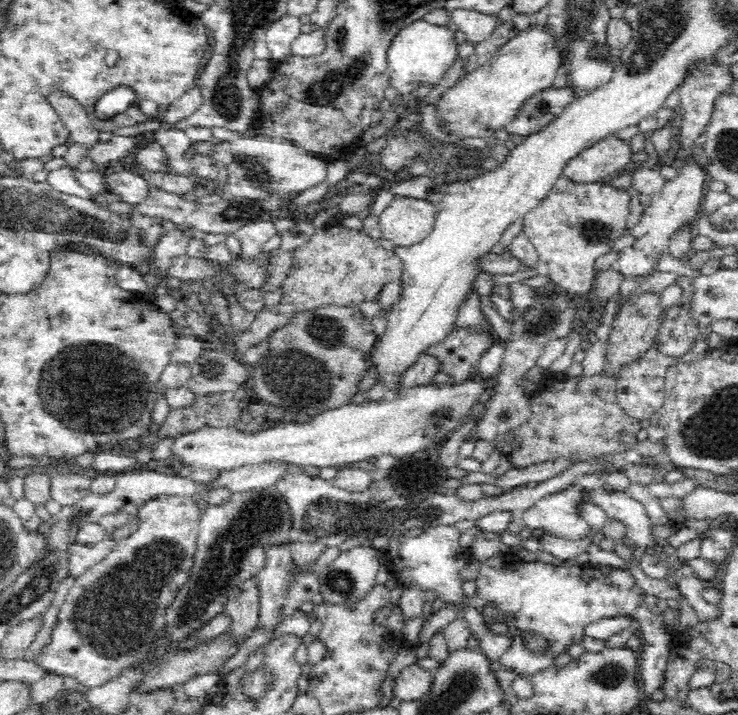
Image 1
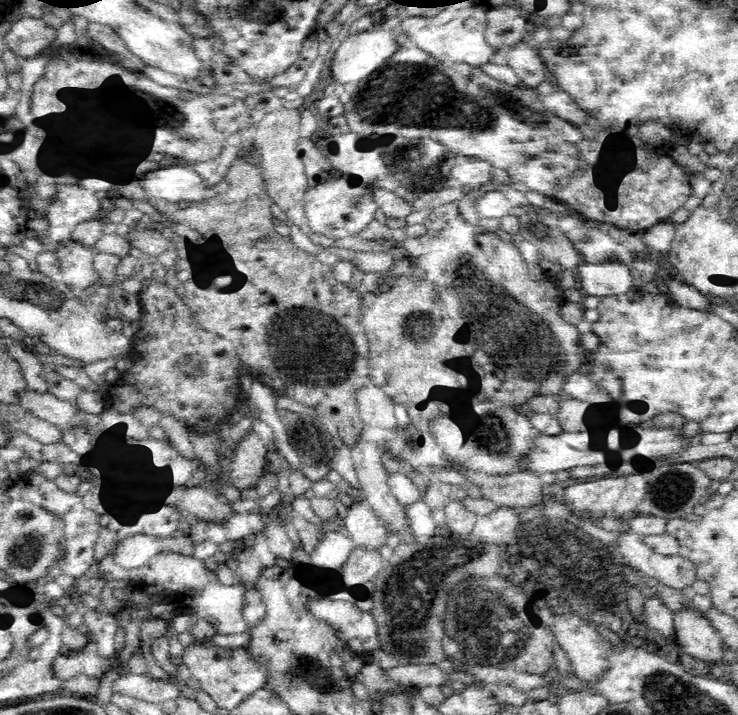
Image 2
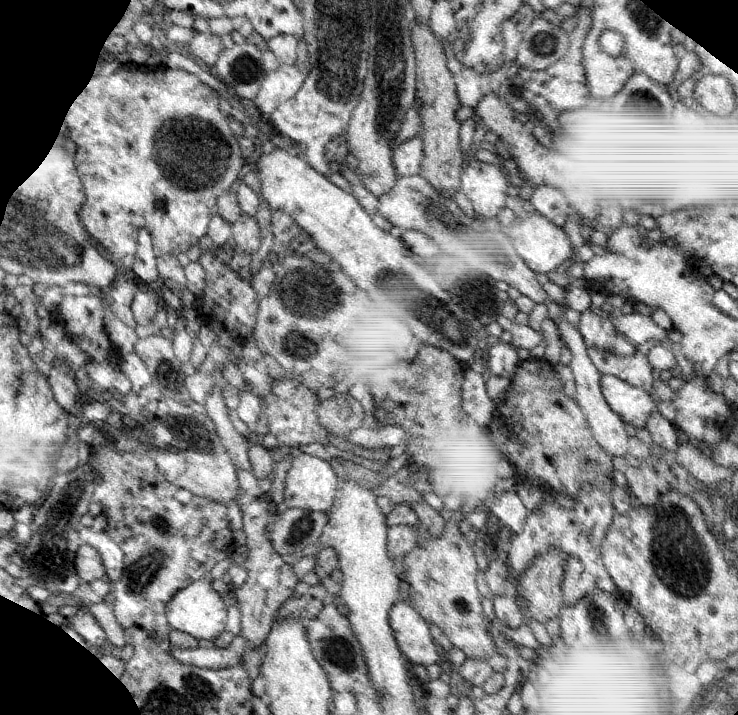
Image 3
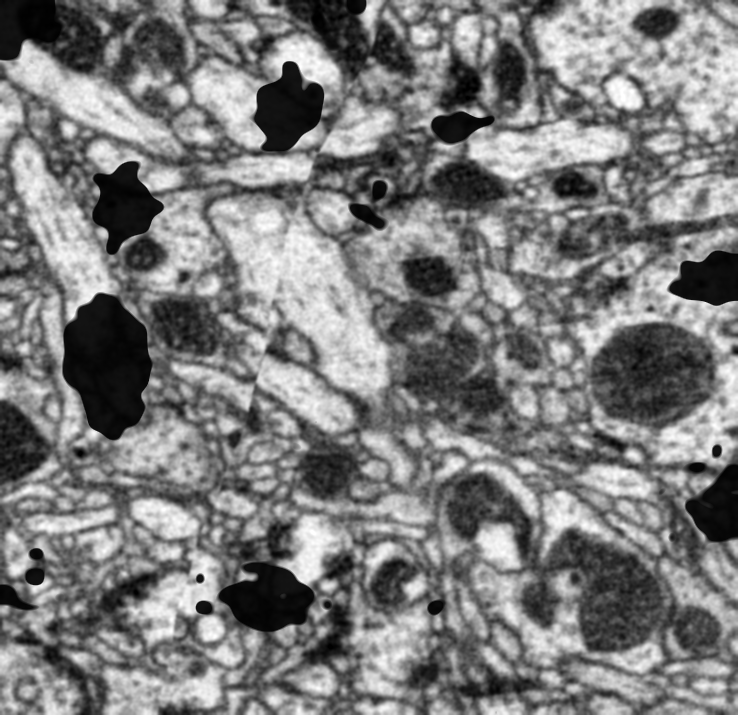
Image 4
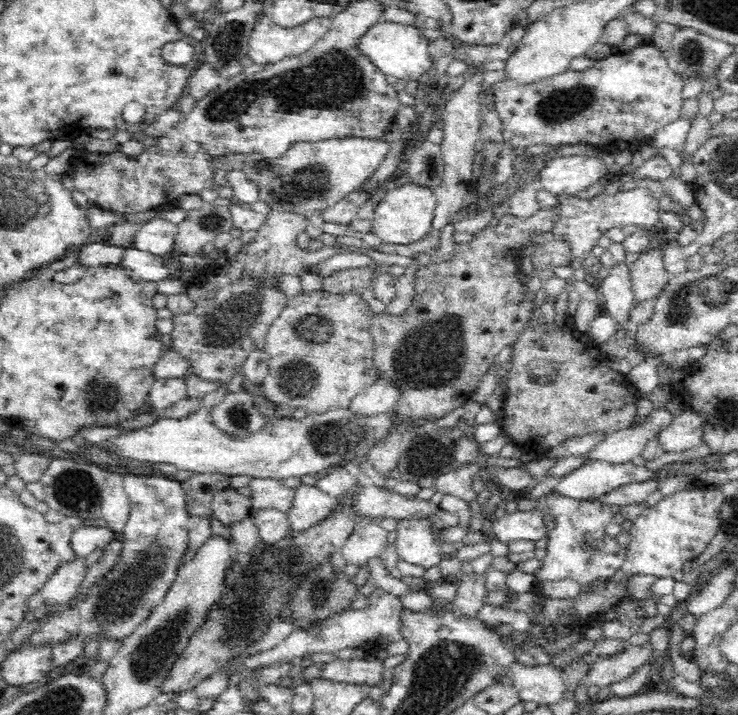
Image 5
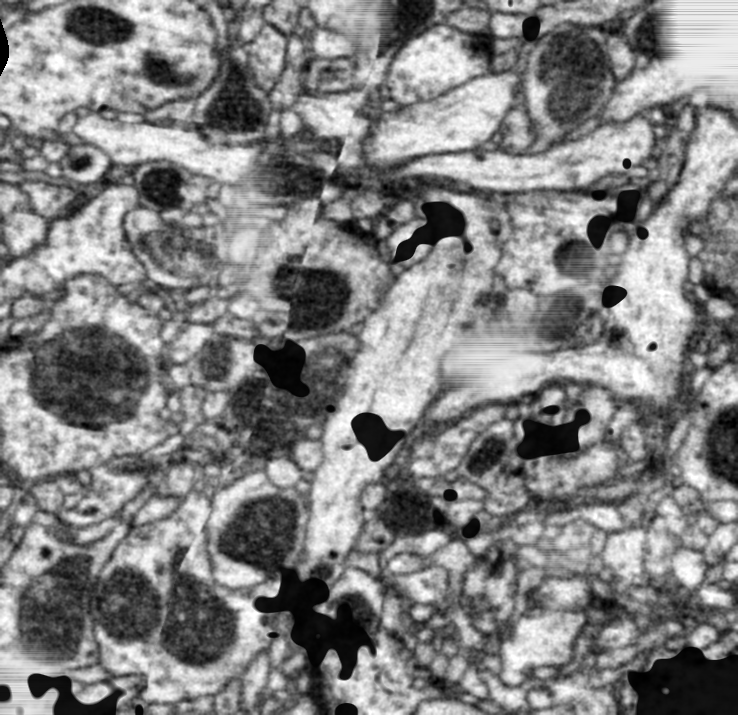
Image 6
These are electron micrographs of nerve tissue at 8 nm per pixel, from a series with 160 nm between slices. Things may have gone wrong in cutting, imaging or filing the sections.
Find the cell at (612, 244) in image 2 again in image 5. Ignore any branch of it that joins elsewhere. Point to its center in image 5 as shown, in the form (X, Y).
(156, 236)

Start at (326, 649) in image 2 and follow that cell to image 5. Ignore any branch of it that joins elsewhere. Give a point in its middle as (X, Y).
(449, 656)

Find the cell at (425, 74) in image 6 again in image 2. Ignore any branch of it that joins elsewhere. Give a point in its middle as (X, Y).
(354, 58)

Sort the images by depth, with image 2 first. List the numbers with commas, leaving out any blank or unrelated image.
2, 5, 3, 1, 4, 6

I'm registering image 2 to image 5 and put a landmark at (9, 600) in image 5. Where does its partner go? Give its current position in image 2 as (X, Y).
(730, 595)

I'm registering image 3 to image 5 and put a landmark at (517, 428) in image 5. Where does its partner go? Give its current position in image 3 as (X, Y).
(524, 380)

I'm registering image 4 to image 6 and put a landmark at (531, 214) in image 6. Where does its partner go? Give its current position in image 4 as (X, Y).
(197, 216)

